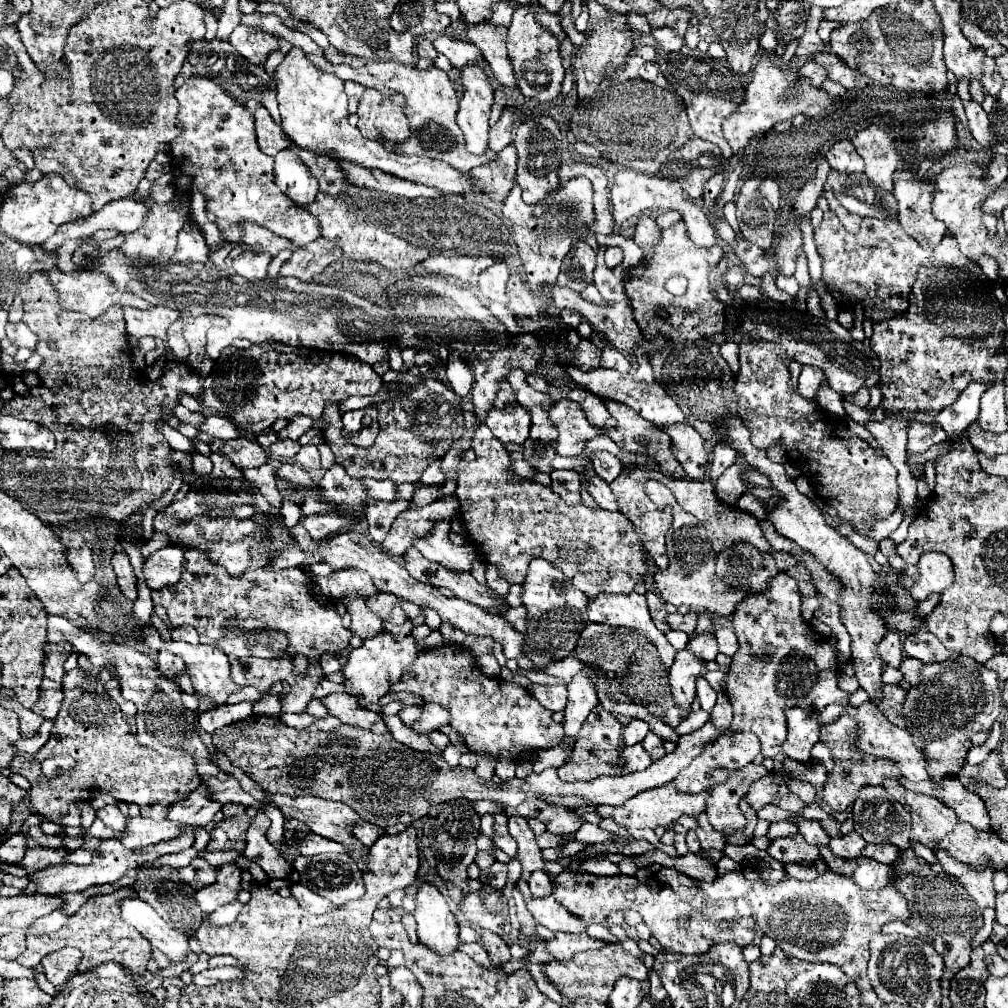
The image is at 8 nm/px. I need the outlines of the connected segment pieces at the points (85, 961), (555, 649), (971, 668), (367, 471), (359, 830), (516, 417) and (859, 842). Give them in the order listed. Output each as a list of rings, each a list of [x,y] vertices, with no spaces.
[[[121,887],[109,895],[95,895],[75,915],[71,915],[59,931],[47,935],[27,933],[27,949],[17,957],[17,961],[23,967],[35,967],[51,951],[61,947],[77,947],[83,953],[81,971],[89,971],[101,963],[115,961],[125,969],[143,975],[147,971],[147,963],[153,959],[153,951],[151,943],[147,943],[147,939],[135,927],[121,919],[121,901],[127,897],[137,897],[137,891],[133,887]]]
[[[531,559],[527,577],[523,581],[523,605],[527,607],[527,633],[525,651],[533,663],[549,663],[549,659],[563,659],[571,655],[581,629],[589,623],[583,615],[587,597],[579,591],[559,569],[545,559]]]
[[[959,657],[957,661],[951,663],[923,665],[921,683],[909,689],[907,703],[903,705],[903,715],[909,725],[913,743],[925,757],[929,757],[929,775],[935,783],[941,783],[947,775],[955,775],[963,767],[963,759],[969,749],[969,737],[977,731],[989,731],[999,713],[1001,713],[999,675],[971,657]]]
[[[423,379],[419,381],[413,391],[407,397],[393,399],[393,401],[383,401],[375,405],[379,411],[379,435],[373,443],[371,449],[353,449],[353,445],[343,445],[341,451],[337,453],[337,461],[345,467],[347,475],[351,477],[373,477],[373,479],[391,479],[397,485],[399,483],[417,483],[423,475],[423,471],[429,465],[431,459],[439,459],[443,451],[431,449],[431,437],[457,437],[457,433],[465,433],[465,423],[463,423],[463,411],[459,407],[457,395],[443,383],[433,381],[433,379]]]
[[[361,821],[359,825],[353,827],[353,833],[355,833],[355,837],[357,837],[365,847],[371,847],[371,843],[375,843],[375,839],[383,833],[383,829],[381,829],[381,827],[375,827],[375,825],[367,823],[367,821]]]
[[[509,403],[505,409],[491,409],[487,423],[485,423],[493,435],[501,443],[517,443],[523,445],[523,441],[529,437],[531,419],[527,411],[519,403]]]
[[[851,831],[849,835],[835,835],[831,837],[829,841],[829,847],[835,855],[843,857],[843,859],[853,859],[853,857],[859,857],[861,855],[861,849],[865,847],[867,843],[855,833]]]

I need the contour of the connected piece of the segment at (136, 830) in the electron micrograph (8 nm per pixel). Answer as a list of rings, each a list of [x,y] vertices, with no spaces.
[[[135,817],[131,819],[129,827],[127,827],[127,835],[123,833],[121,843],[127,847],[147,847],[147,845],[155,845],[161,841],[169,841],[181,835],[181,831],[185,829],[185,825],[179,825],[175,821],[149,821],[143,817]]]

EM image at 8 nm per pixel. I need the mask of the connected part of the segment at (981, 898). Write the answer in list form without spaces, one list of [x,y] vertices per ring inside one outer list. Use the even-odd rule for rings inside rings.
[[[933,849],[933,853],[939,859],[943,871],[947,871],[949,875],[955,875],[979,907],[987,907],[987,905],[995,903],[993,869],[991,867],[985,867],[985,869],[969,867],[967,863],[957,861],[943,849]]]

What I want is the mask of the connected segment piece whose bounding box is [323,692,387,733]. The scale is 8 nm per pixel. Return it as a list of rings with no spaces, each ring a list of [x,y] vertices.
[[[331,693],[323,697],[325,707],[329,709],[329,715],[341,719],[341,723],[347,725],[357,725],[361,729],[369,729],[373,733],[387,733],[387,727],[383,725],[381,715],[361,709],[356,699],[347,693]]]

